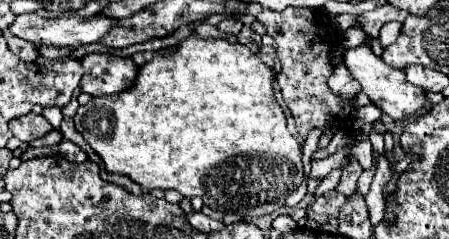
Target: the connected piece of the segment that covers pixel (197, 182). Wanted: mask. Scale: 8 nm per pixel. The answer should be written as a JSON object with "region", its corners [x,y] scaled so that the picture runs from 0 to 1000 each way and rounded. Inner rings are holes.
{"region":[[[425,151],[425,159],[416,159],[416,167],[408,167],[399,184],[399,209],[390,226],[376,226],[372,209],[354,209],[336,259],[314,276],[314,301],[305,310],[301,360],[292,377],[256,393],[256,402],[220,402],[220,410],[207,410],[198,435],[176,444],[163,510],[167,510],[171,552],[229,661],[238,720],[283,728],[292,753],[314,770],[323,795],[385,787],[385,795],[394,795],[399,812],[408,812],[416,828],[448,820],[461,862],[470,862],[479,879],[492,879],[501,895],[528,895],[537,912],[595,904],[595,895],[608,895],[617,870],[635,862],[635,828],[648,803],[657,803],[675,762],[675,686],[670,686],[675,636],[670,636],[670,603],[639,544],[639,494],[630,477],[630,452],[612,418],[608,326],[612,326],[612,293],[599,268],[590,268],[572,226],[563,226],[563,209],[555,192],[532,184],[532,176],[514,184],[506,167],[479,167],[479,159],[452,167],[452,159]]]}

